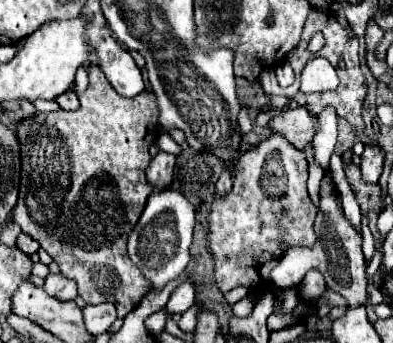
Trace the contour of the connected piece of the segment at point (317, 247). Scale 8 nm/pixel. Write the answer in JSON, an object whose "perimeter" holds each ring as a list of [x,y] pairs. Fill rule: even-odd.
{"perimeter":[[[329,172],[321,180],[319,190],[319,210],[313,224],[317,240],[311,248],[291,248],[281,258],[281,262],[271,270],[271,290],[299,286],[309,270],[319,270],[327,282],[327,288],[341,294],[349,306],[367,304],[367,280],[365,280],[365,260],[361,252],[361,234],[347,222],[341,204],[337,202],[337,186],[329,178]]]}

